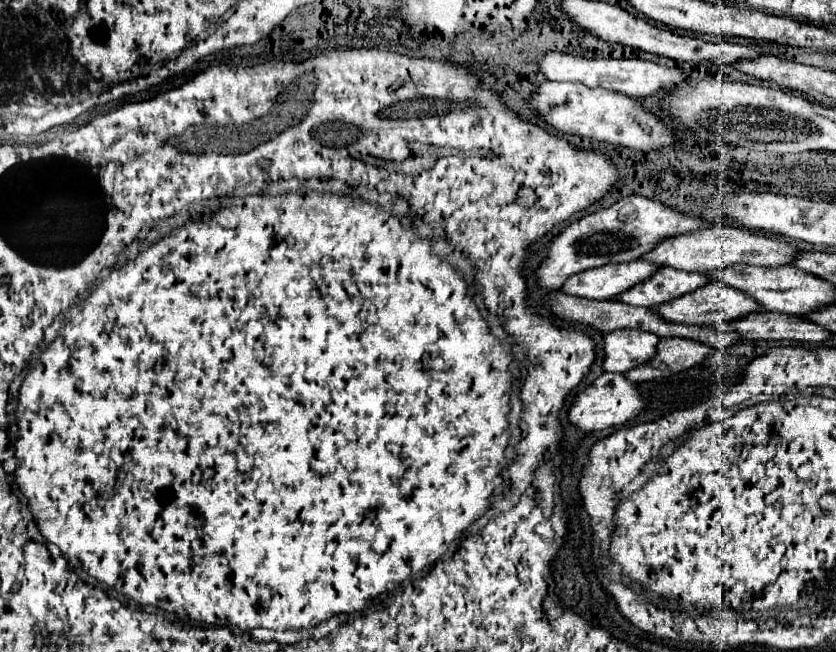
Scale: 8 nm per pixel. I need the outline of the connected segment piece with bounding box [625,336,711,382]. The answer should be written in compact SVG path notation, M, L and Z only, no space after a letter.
M681 336L659 338L655 356L647 364L625 372L625 378L629 382L647 382L665 378L699 364L705 356L709 356L709 352L711 352L709 346L691 338Z

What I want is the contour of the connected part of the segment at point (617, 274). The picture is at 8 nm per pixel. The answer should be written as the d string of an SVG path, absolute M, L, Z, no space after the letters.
M645 260L623 262L615 266L599 266L591 270L583 270L567 278L561 286L561 292L581 298L595 298L595 300L611 300L623 290L643 282L655 272L655 264Z

